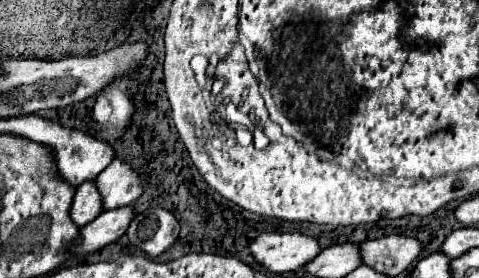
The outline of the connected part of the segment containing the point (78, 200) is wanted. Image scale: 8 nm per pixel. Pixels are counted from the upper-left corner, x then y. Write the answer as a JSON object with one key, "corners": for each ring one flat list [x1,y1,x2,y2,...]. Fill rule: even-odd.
{"corners":[[84,181,74,195,74,203,70,209,72,221,80,227,94,221,102,213,102,201,98,197,98,189,94,189,94,181]]}

